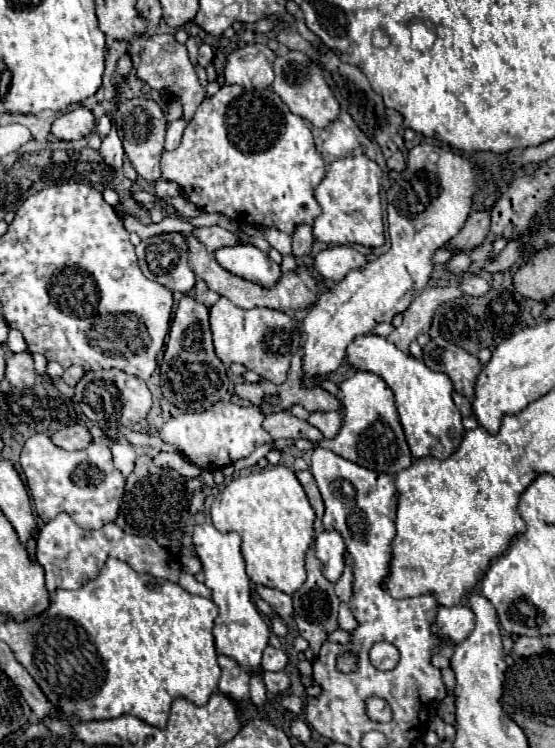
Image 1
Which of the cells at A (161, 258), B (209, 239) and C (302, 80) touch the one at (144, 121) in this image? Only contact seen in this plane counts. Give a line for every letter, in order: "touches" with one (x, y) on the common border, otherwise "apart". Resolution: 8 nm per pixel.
A: apart
B: apart
C: apart

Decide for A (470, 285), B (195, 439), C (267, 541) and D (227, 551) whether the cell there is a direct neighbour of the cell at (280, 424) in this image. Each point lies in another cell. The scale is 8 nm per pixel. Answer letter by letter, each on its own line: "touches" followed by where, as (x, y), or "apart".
A: apart
B: touches (265, 430)
C: apart
D: apart

